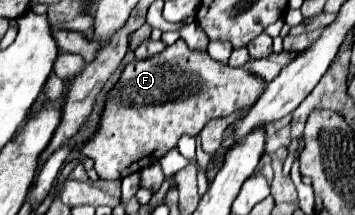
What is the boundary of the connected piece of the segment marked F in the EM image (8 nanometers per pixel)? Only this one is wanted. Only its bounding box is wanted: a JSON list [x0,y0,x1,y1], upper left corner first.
[80,38,266,180]

